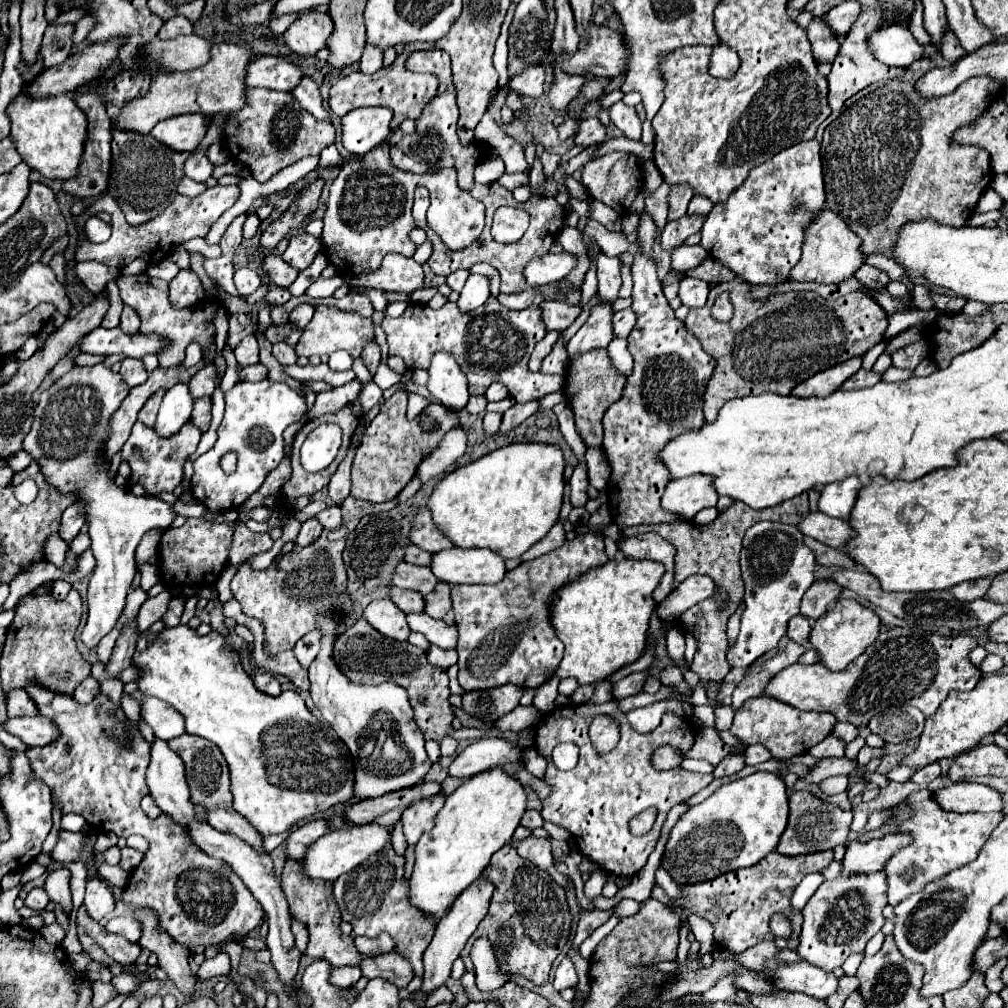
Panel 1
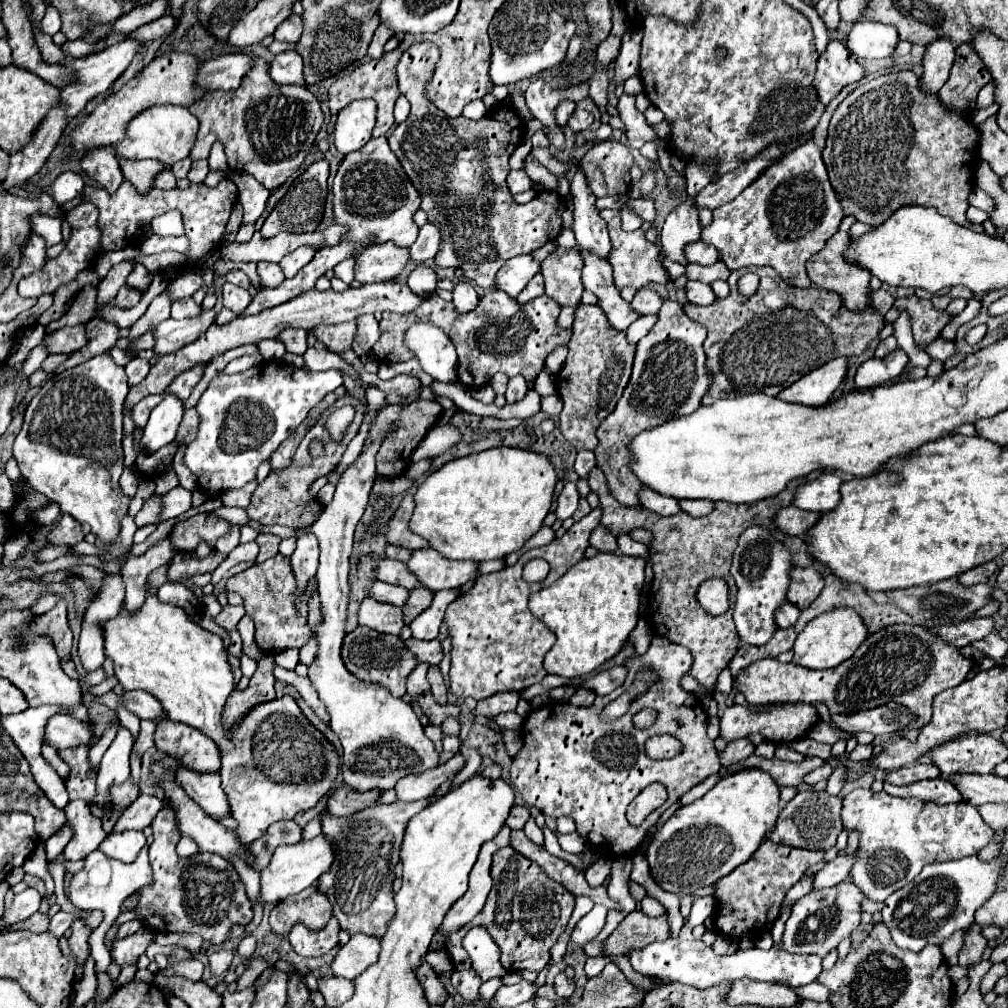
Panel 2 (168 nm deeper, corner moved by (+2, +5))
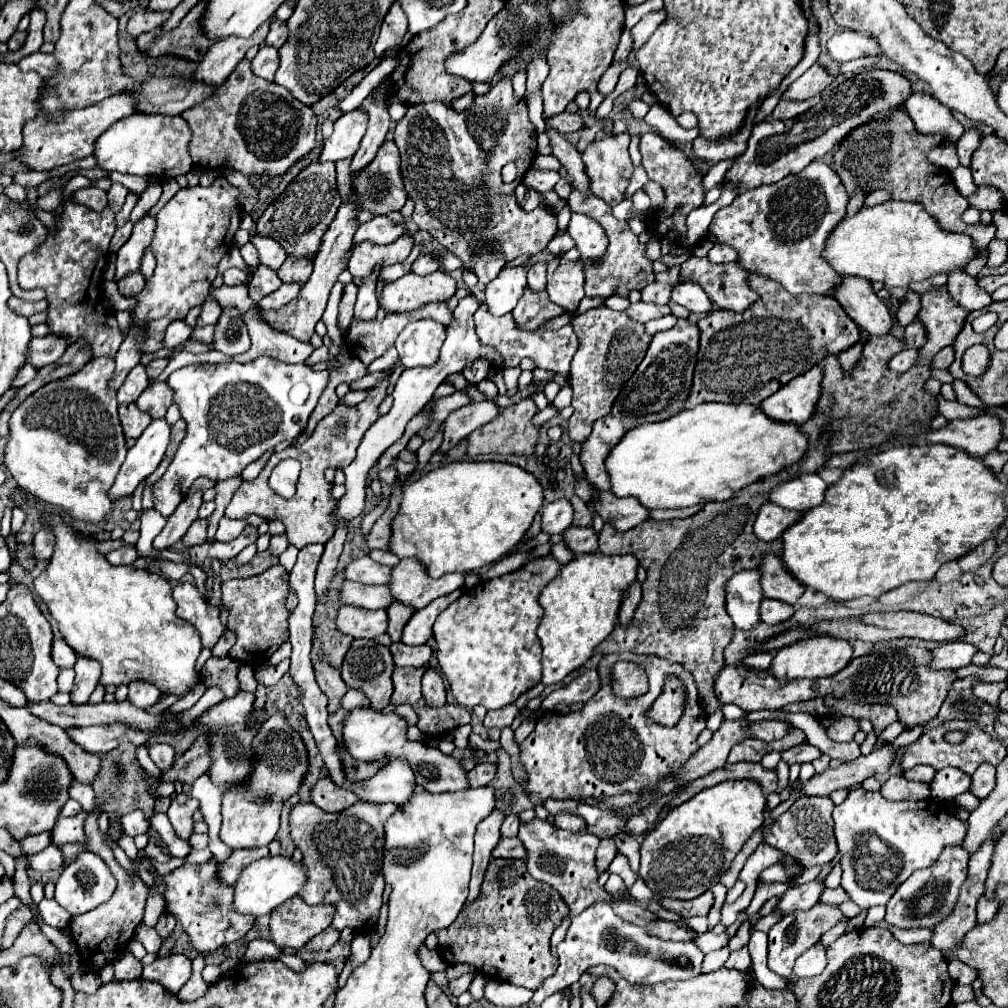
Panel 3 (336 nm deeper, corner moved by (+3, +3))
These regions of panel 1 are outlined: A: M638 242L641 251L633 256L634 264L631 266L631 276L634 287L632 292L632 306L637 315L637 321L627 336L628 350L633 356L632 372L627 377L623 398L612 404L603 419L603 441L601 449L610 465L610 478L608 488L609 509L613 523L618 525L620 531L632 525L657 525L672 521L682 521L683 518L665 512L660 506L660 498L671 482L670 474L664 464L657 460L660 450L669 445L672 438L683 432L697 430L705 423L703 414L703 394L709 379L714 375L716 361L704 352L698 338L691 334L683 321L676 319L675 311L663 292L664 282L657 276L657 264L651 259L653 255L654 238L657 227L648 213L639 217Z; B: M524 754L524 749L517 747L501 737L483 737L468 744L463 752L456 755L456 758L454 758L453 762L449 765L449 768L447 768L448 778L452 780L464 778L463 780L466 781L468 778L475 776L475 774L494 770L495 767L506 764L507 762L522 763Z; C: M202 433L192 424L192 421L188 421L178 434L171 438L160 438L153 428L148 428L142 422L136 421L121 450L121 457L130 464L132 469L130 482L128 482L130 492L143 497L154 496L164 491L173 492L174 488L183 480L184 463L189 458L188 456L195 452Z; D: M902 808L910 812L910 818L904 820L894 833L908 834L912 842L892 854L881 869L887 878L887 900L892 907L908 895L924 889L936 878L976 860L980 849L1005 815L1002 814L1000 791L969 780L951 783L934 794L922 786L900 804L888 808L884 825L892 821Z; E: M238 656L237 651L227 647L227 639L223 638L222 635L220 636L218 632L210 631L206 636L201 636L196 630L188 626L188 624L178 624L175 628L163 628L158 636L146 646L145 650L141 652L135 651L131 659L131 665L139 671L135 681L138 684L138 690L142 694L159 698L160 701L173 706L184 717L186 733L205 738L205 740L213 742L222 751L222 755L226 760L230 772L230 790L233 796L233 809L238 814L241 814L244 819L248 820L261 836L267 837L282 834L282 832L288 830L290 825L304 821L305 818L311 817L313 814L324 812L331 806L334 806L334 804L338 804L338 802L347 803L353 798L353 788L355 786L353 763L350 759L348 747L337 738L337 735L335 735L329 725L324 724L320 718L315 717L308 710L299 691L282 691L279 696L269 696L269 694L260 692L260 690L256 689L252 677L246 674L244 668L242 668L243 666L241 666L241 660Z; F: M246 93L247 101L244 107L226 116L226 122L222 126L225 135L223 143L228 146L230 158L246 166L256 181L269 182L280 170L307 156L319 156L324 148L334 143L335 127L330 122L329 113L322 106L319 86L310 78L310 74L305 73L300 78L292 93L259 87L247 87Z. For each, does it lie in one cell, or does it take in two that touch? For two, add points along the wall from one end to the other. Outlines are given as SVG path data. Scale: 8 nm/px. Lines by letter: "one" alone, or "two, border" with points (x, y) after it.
A: one
B: one
C: one
D: two, border (933, 794), (933, 799), (943, 809), (949, 811), (1001, 813)
E: one
F: two, border (292, 93), (292, 97), (303, 109), (318, 119), (329, 121)

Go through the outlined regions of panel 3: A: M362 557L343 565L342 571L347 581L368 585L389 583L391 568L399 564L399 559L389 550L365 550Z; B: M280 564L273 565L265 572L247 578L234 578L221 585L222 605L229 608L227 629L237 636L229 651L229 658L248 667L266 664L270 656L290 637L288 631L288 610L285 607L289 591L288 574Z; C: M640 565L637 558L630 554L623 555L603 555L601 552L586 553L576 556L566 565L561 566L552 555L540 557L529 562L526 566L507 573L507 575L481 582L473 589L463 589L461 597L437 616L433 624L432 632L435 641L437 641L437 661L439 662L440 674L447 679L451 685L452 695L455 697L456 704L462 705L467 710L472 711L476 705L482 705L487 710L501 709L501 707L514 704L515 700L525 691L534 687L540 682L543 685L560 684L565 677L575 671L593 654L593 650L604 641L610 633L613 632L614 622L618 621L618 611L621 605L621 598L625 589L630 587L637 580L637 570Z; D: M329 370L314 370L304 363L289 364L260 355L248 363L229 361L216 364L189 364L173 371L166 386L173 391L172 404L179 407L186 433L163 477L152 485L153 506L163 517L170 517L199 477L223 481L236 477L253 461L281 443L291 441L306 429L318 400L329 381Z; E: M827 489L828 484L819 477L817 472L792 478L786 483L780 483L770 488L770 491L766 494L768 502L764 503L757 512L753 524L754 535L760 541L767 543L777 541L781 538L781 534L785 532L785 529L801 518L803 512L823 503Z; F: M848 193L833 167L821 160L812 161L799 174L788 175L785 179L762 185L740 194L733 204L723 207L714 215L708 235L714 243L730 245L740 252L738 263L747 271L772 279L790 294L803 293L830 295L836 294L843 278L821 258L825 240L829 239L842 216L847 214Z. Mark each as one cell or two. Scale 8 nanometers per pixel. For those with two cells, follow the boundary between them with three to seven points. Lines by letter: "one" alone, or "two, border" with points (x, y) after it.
A: two, border (363, 552), (375, 561), (381, 562), (390, 568)
B: one
C: two, border (562, 566), (537, 598), (541, 608), (536, 626), (536, 637), (541, 646), (541, 681)
D: one
E: two, border (768, 502), (770, 501), (778, 506), (796, 510), (800, 514)
F: one

